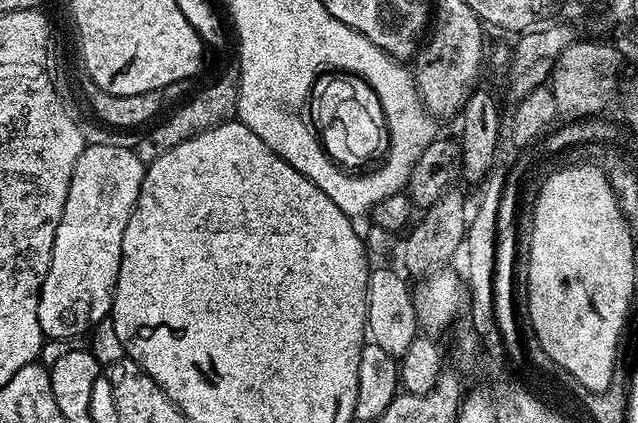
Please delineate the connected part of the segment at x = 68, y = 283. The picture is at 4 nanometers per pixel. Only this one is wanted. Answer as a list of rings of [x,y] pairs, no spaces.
[[[89,143],[79,155],[75,169],[71,171],[67,203],[55,231],[51,263],[39,299],[39,327],[46,338],[77,339],[80,333],[88,334],[93,326],[110,316],[123,251],[123,231],[139,199],[146,168],[146,162],[139,159],[136,148],[129,146],[128,149],[125,145]]]

